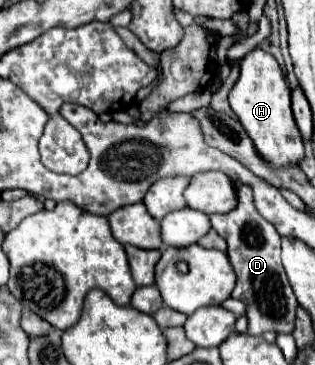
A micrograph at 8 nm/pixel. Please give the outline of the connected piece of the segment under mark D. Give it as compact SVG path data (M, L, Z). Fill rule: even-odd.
M242 185L238 189L238 205L226 215L210 215L212 229L226 239L228 259L236 271L236 287L232 291L234 299L240 299L246 305L248 317L248 335L262 335L266 331L274 333L292 333L296 319L296 295L288 283L286 271L280 263L280 235L276 227L262 219L254 207L252 187Z

